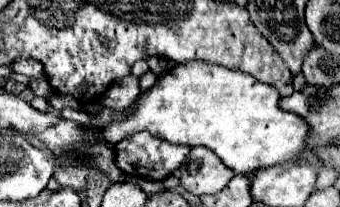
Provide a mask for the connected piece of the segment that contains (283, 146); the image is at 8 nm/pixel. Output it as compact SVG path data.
M196 59L174 65L174 69L160 75L148 91L140 93L136 111L130 117L100 127L108 147L140 131L150 131L170 143L202 145L214 151L234 173L248 173L290 161L298 151L304 151L308 125L294 113L278 109L278 93L270 85L244 71Z

